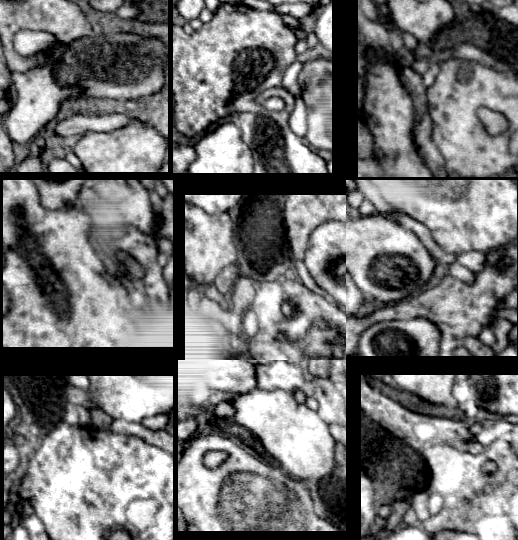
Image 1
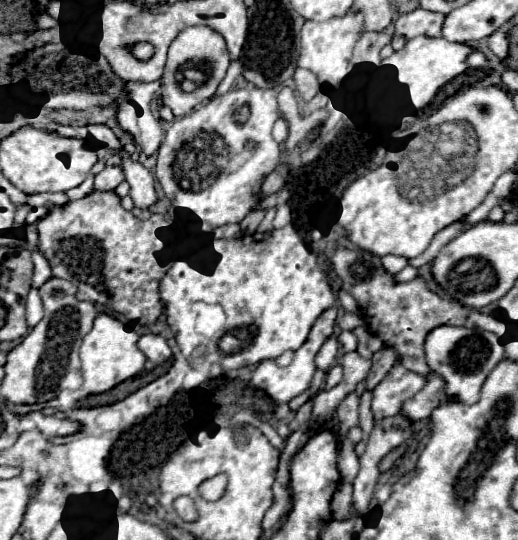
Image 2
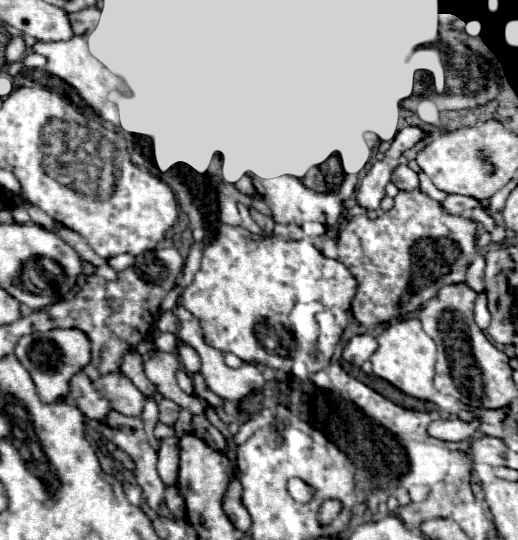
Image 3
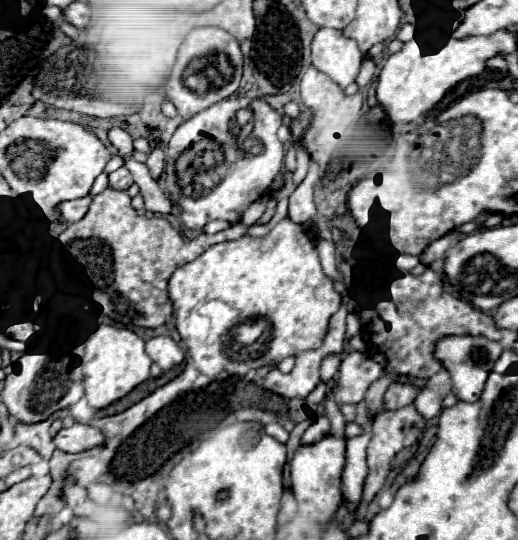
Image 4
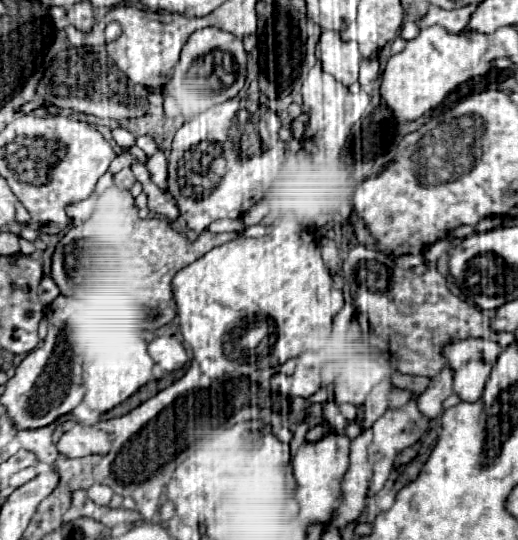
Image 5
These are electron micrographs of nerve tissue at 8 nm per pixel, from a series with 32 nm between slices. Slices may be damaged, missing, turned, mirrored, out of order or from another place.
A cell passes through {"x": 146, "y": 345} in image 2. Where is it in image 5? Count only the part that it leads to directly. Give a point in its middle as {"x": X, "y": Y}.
{"x": 170, "y": 355}

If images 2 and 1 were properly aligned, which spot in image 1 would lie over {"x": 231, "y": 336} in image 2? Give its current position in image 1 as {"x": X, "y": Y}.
{"x": 117, "y": 531}

